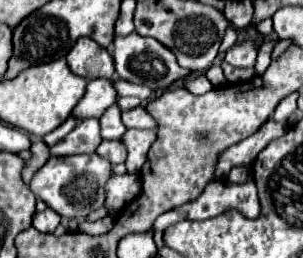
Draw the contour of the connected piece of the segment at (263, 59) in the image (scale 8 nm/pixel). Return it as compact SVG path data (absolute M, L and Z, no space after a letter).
M272 39L264 41L264 45L260 47L258 59L256 59L256 64L254 66L256 75L262 75L269 67L271 63L270 53L272 53L272 47L274 47L274 41L272 41Z

